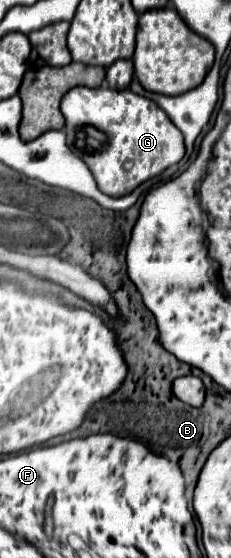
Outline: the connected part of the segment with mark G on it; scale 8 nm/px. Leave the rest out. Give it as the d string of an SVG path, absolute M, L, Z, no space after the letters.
M76 86L64 94L60 110L66 118L64 132L68 136L68 148L88 164L100 192L108 196L130 194L142 182L162 174L184 156L182 134L174 128L166 112L152 100L130 90Z

